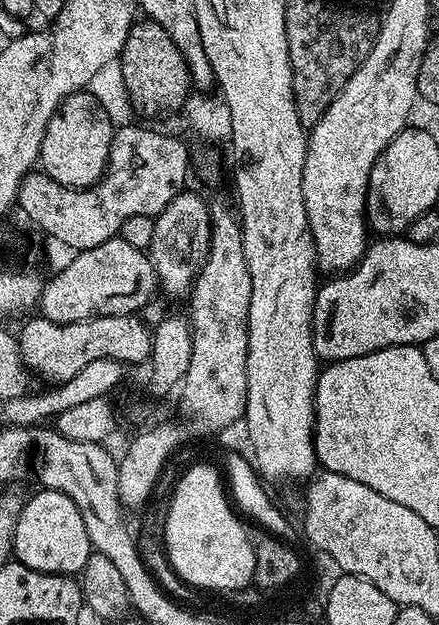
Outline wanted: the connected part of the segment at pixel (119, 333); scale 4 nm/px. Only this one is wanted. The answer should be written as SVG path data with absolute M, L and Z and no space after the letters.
M41 315L34 316L29 318L31 321L20 332L18 349L22 352L22 364L35 378L38 376L50 381L46 383L68 381L96 359L112 359L127 366L149 362L152 333L142 326L141 316L97 317L67 325L52 323Z

